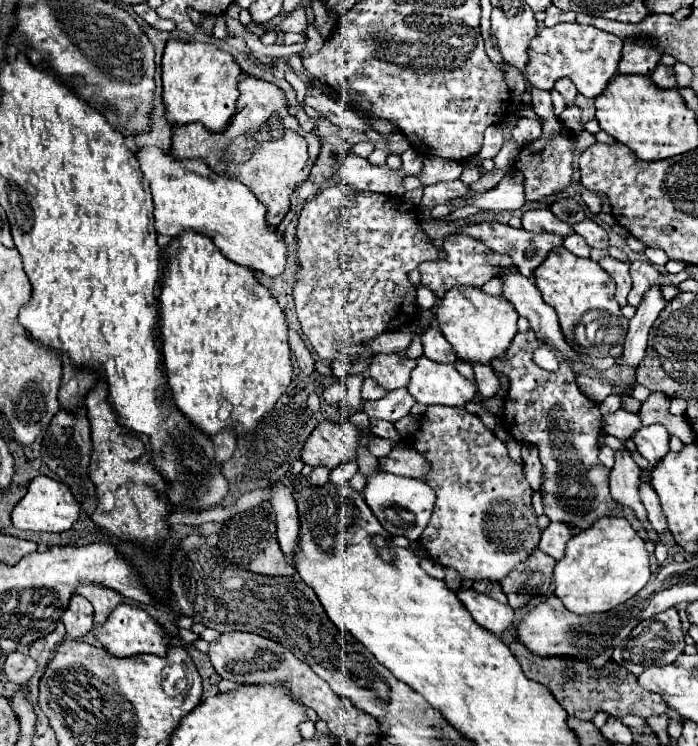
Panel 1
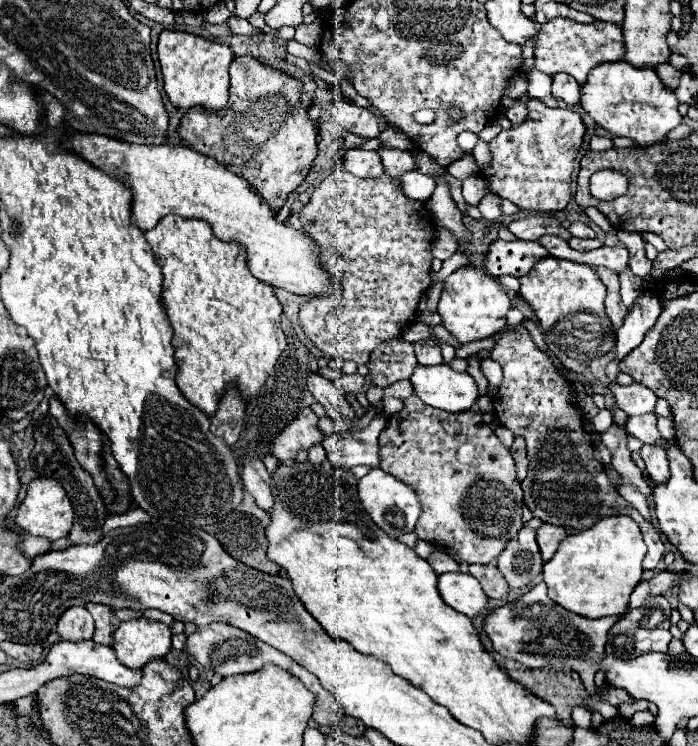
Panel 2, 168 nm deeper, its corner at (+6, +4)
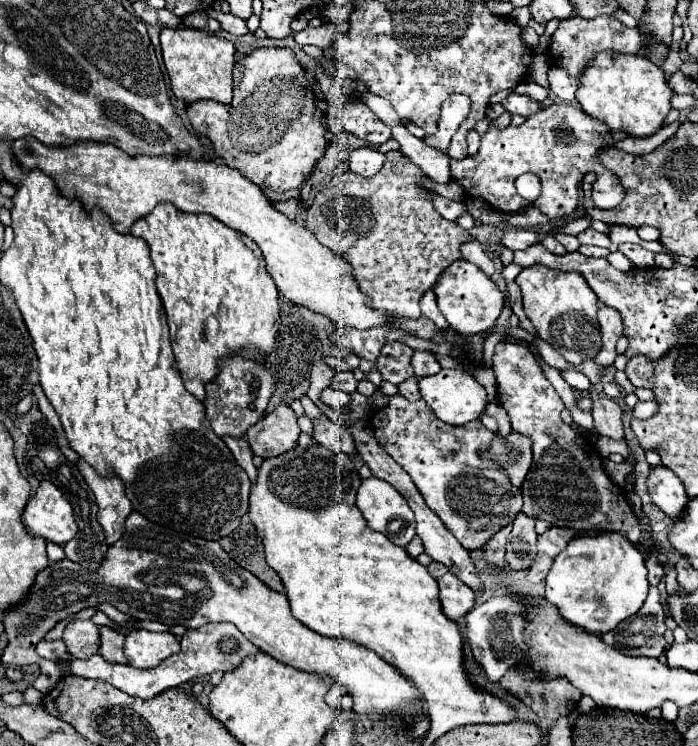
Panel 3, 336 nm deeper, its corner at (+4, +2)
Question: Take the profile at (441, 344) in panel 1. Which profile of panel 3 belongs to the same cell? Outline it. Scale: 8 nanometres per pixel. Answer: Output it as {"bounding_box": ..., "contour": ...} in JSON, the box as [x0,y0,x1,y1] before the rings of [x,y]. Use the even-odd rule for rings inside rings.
{"bounding_box":[412,352,440,378],"contour":[[[414,352],[412,368],[414,368],[416,378],[424,378],[424,376],[436,374],[440,370],[440,364],[432,352]]]}

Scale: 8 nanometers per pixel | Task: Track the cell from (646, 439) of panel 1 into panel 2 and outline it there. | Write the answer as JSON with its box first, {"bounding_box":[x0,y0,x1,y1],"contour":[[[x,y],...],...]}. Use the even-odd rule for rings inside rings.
{"bounding_box":[640,444,668,484],"contour":[[[644,444],[640,448],[640,456],[646,464],[648,476],[652,478],[654,484],[660,484],[668,480],[668,460],[666,460],[666,448],[662,444]]]}

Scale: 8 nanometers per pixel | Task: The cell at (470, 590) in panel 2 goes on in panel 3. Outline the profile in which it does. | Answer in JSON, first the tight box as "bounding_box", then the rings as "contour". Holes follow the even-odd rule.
{"bounding_box":[436,572,474,622],"contour":[[[448,572],[436,582],[438,582],[438,600],[442,606],[442,612],[452,622],[460,620],[468,610],[474,608],[474,594],[464,582],[460,582],[460,578]]]}

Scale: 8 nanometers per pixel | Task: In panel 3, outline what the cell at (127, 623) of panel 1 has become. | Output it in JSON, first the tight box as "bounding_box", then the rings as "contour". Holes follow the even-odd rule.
{"bounding_box":[124,630,180,670],"contour":[[[134,630],[126,636],[124,654],[128,664],[140,670],[156,668],[162,660],[172,654],[180,652],[178,640],[170,632],[148,632],[148,630]]]}

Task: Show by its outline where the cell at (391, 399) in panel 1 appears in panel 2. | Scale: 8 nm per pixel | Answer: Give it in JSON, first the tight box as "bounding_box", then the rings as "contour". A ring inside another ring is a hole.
{"bounding_box":[384,380,412,400],"contour":[[[400,380],[400,382],[394,382],[392,386],[388,386],[388,388],[384,390],[384,396],[392,396],[392,398],[406,400],[408,396],[412,396],[412,384],[410,384],[410,380]]]}

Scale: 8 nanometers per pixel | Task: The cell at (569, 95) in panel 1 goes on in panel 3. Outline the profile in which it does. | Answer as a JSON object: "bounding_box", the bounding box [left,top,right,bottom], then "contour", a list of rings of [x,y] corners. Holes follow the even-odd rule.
{"bounding_box":[548,68,578,104],"contour":[[[550,68],[548,72],[548,84],[550,84],[550,92],[558,96],[558,100],[574,104],[574,96],[576,96],[576,88],[578,88],[578,80],[564,74],[564,70],[560,68]]]}

